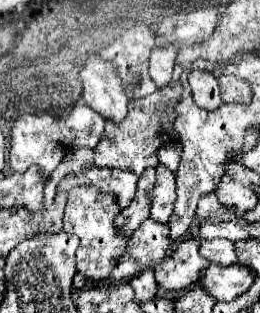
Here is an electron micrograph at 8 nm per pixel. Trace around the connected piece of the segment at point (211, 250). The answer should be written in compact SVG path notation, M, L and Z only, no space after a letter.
M202 239L200 241L200 255L206 257L212 263L220 263L220 265L232 265L236 263L236 251L234 251L234 243L232 241L224 241L224 239Z

